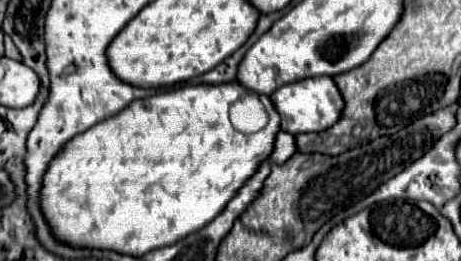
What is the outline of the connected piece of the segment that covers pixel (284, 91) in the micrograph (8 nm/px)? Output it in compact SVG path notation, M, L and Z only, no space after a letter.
M309 77L297 83L289 83L285 87L279 87L279 91L275 91L269 99L281 117L281 131L287 131L291 135L325 131L339 121L339 115L343 111L343 99L331 77Z

